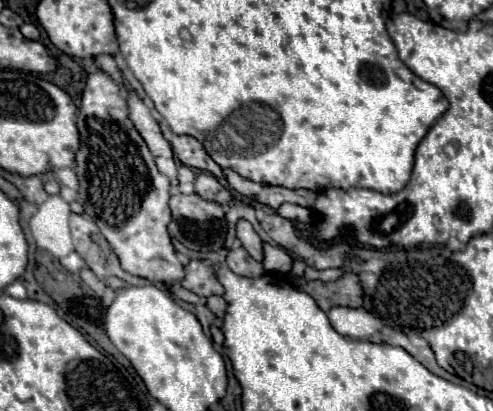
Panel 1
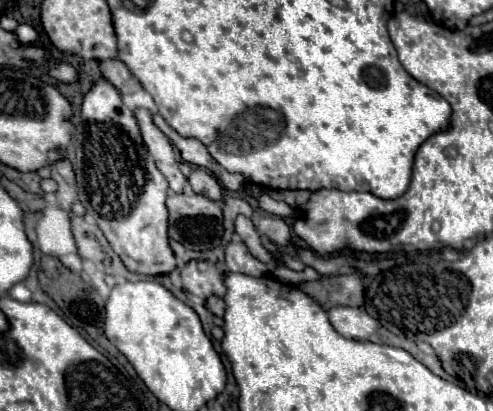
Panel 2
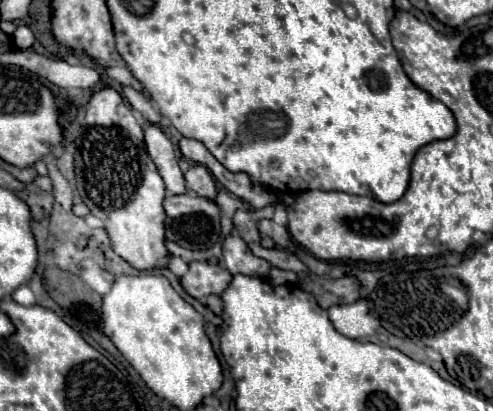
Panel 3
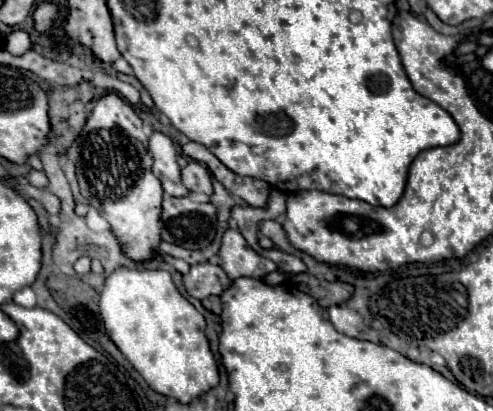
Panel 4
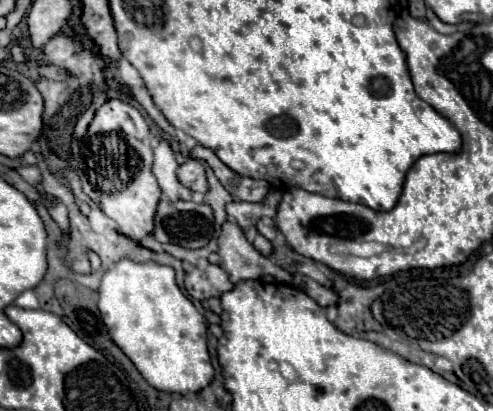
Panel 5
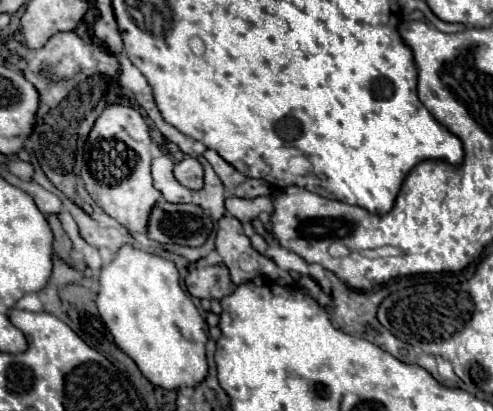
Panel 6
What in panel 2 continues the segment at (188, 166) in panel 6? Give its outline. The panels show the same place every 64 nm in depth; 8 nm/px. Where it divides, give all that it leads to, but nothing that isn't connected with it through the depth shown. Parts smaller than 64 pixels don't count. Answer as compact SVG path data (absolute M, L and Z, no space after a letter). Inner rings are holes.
M194 168L194 170L190 172L190 176L188 176L188 184L192 186L192 190L194 190L196 194L208 196L208 198L214 200L214 202L222 202L222 198L224 198L222 186L220 186L218 180L216 180L210 172L206 172L206 170Z

